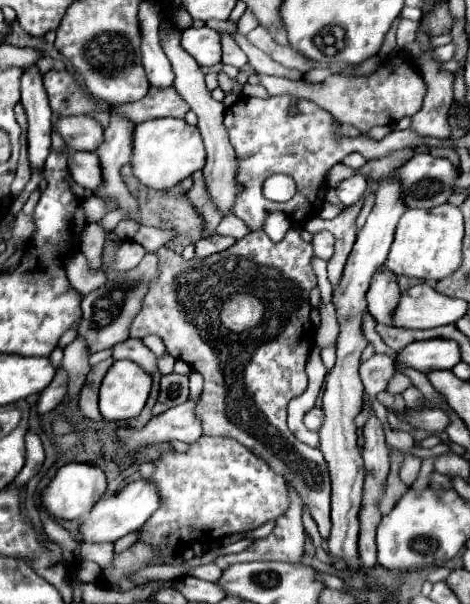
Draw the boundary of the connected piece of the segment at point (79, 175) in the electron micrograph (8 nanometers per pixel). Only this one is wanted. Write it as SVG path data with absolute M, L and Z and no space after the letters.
M78 151L70 157L70 175L72 179L90 191L96 191L102 185L102 169L100 169L100 159L96 153L88 151Z

